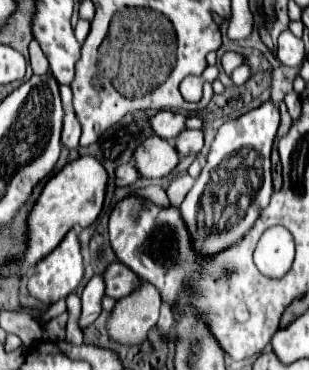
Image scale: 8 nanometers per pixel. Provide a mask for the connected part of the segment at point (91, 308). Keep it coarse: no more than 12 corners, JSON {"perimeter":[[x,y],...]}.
{"perimeter":[[103,273],[83,289],[79,325],[89,327],[101,313]]}

